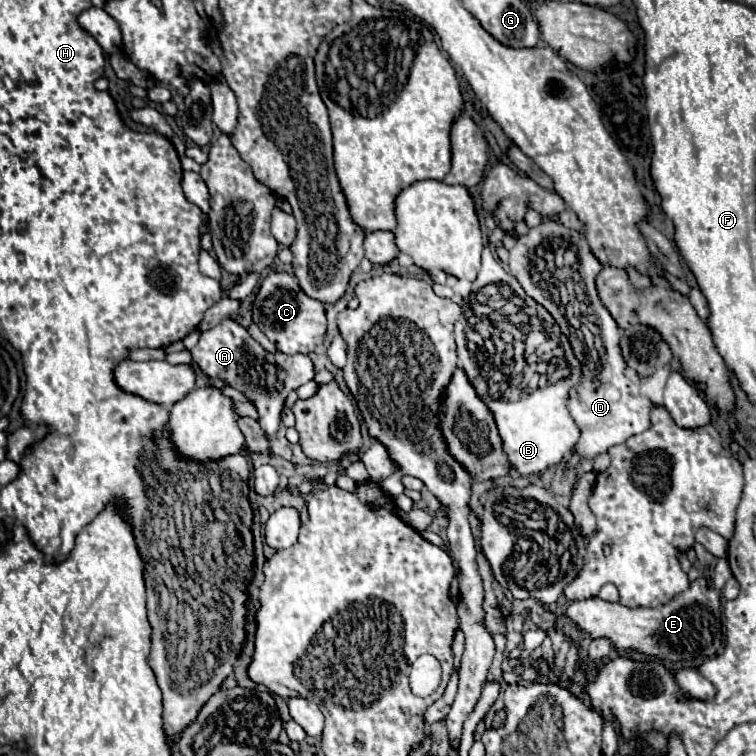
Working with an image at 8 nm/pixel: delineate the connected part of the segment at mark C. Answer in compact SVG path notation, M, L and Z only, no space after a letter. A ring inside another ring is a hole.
M272 272L264 278L252 306L252 316L254 324L284 354L310 354L324 342L326 336L324 304L306 296L300 290L296 278L286 272Z

